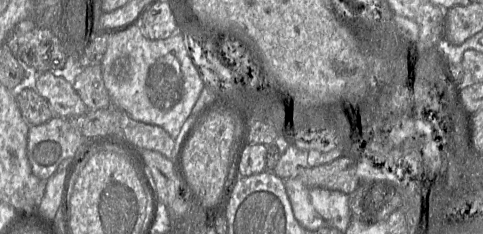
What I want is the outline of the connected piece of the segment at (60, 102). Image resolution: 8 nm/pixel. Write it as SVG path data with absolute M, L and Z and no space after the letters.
M38 74L35 88L47 100L55 116L78 117L88 111L73 85L60 75Z

